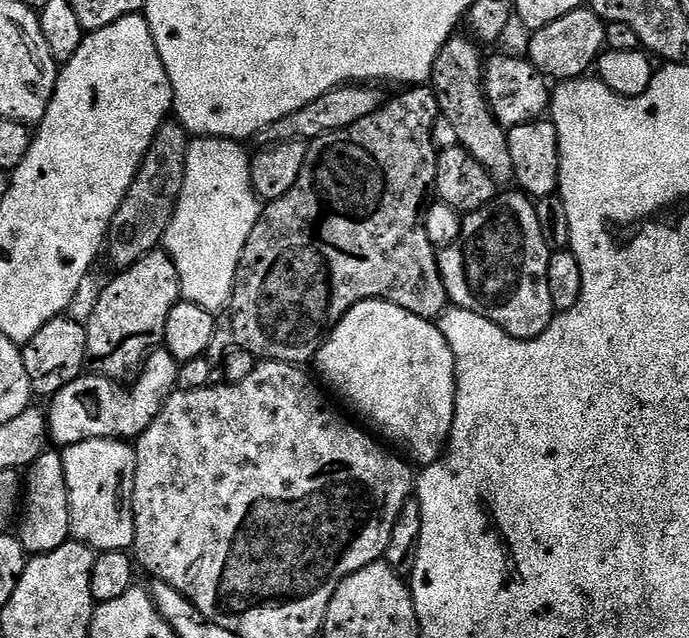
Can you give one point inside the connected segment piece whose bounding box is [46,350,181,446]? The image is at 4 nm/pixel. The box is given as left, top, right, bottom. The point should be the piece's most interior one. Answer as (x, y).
(93, 407)

